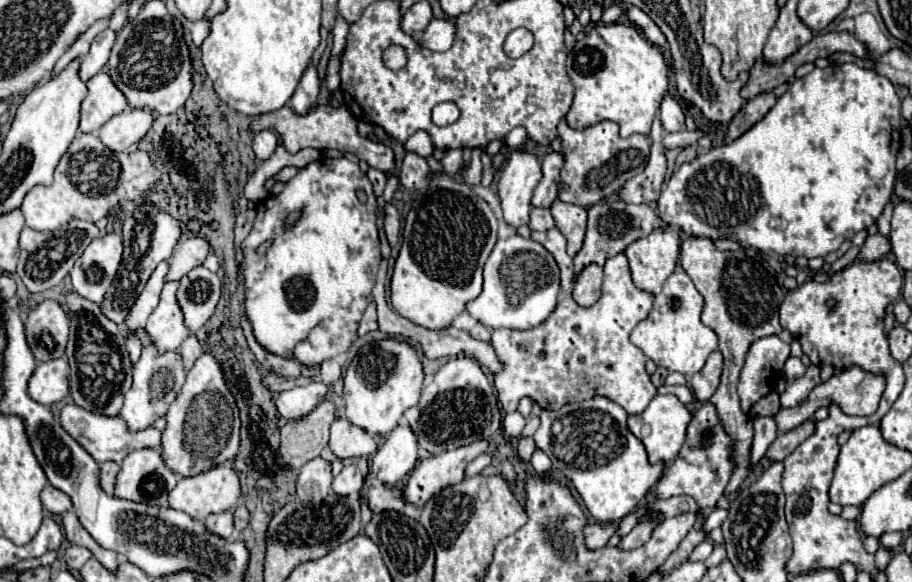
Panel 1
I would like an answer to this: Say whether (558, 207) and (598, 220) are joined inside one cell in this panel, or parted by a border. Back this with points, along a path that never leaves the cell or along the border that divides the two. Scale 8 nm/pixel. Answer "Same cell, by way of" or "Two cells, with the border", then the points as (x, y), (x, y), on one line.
Two cells, with the border (574, 258), (575, 255), (581, 250), (581, 247), (583, 246), (583, 241), (586, 233), (586, 222), (588, 217), (587, 207)

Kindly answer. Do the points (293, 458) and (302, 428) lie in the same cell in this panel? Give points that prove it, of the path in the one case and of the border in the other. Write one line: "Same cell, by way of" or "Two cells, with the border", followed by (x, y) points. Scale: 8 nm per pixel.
Same cell, by way of (300, 443)

